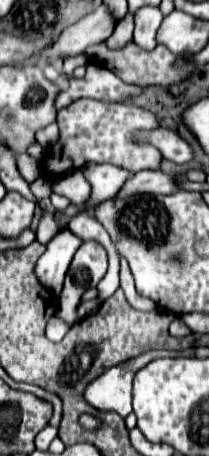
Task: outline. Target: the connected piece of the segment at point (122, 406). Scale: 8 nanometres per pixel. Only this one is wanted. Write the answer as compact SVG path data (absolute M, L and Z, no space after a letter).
M146 351L130 361L124 361L108 371L104 371L98 379L94 379L86 387L88 403L100 411L116 411L122 417L132 413L132 377L136 371L146 367L150 361L160 359L160 357L182 357L190 355L188 351Z

